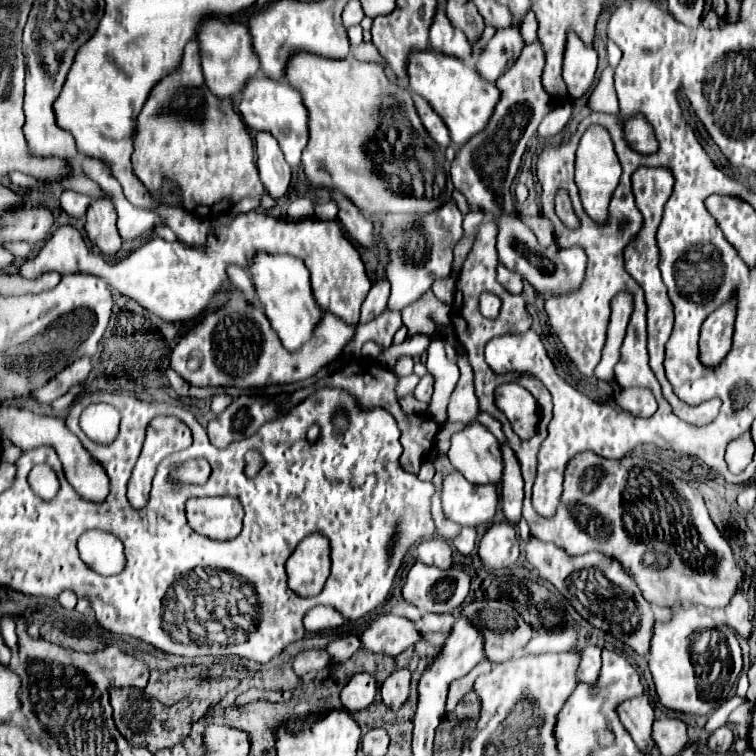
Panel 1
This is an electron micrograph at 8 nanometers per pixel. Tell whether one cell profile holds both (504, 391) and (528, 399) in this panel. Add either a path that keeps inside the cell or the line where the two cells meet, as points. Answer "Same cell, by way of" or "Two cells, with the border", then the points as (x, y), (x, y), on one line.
Same cell, by way of (516, 391)

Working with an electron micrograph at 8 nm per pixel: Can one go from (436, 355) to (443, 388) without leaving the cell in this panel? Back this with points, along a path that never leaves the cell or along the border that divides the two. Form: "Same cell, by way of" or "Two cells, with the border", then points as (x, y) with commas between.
Same cell, by way of (446, 372)

